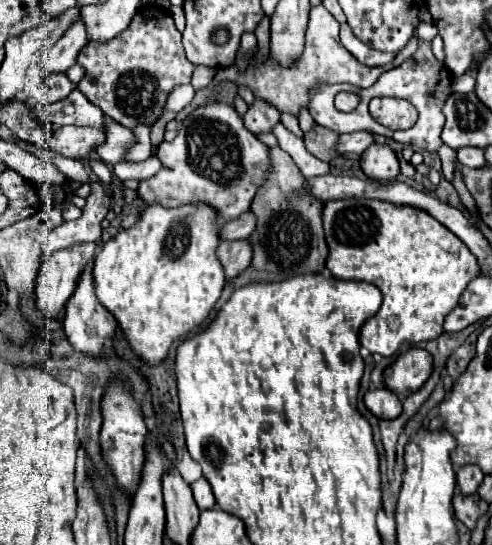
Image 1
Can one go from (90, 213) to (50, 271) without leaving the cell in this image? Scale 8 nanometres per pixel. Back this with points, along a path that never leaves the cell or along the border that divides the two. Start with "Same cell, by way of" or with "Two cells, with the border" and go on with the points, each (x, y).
Two cells, with the border (42, 259), (45, 259), (55, 250), (62, 250), (80, 243), (99, 244)

